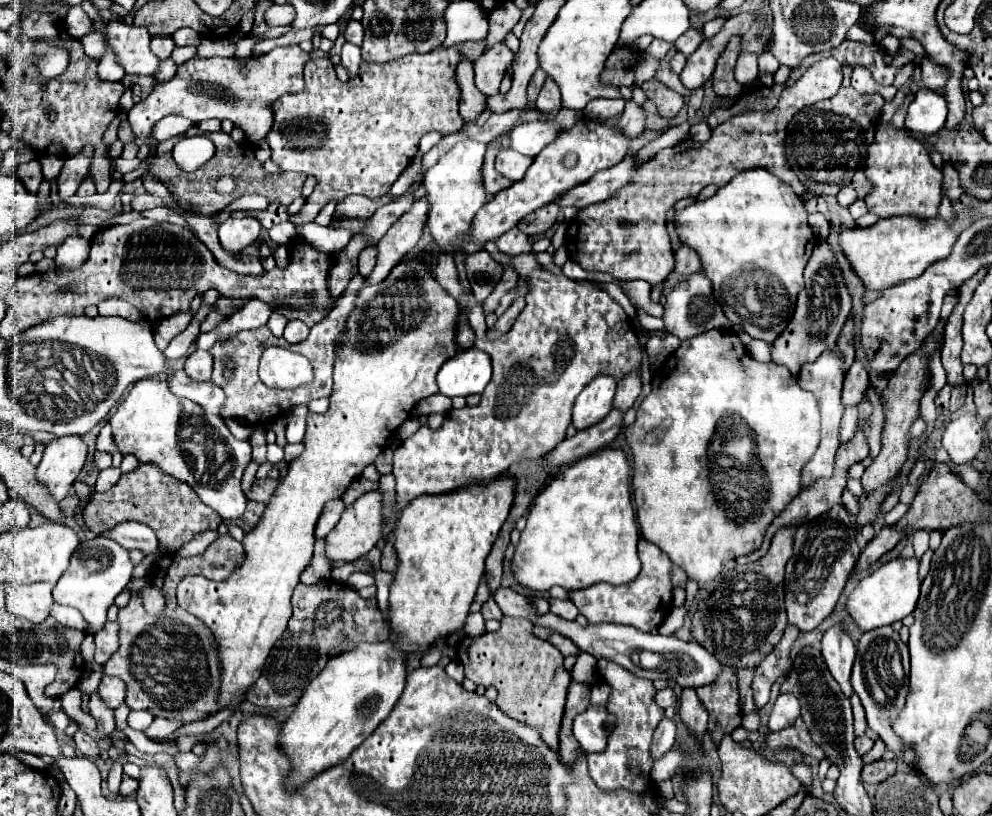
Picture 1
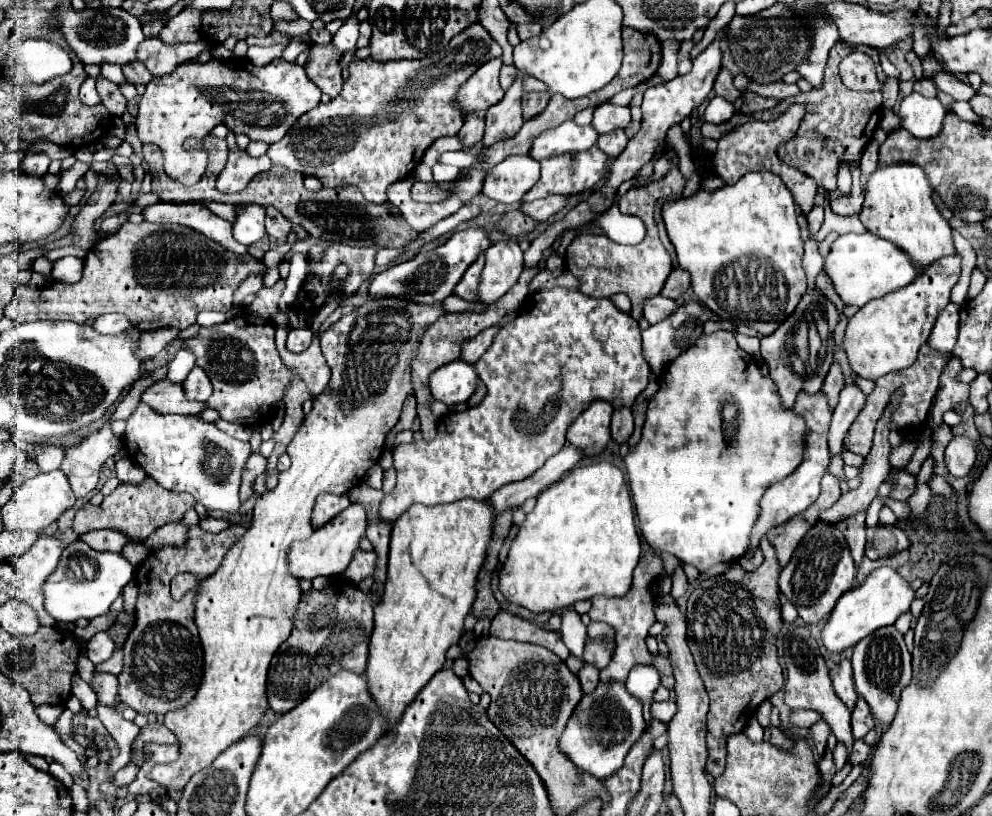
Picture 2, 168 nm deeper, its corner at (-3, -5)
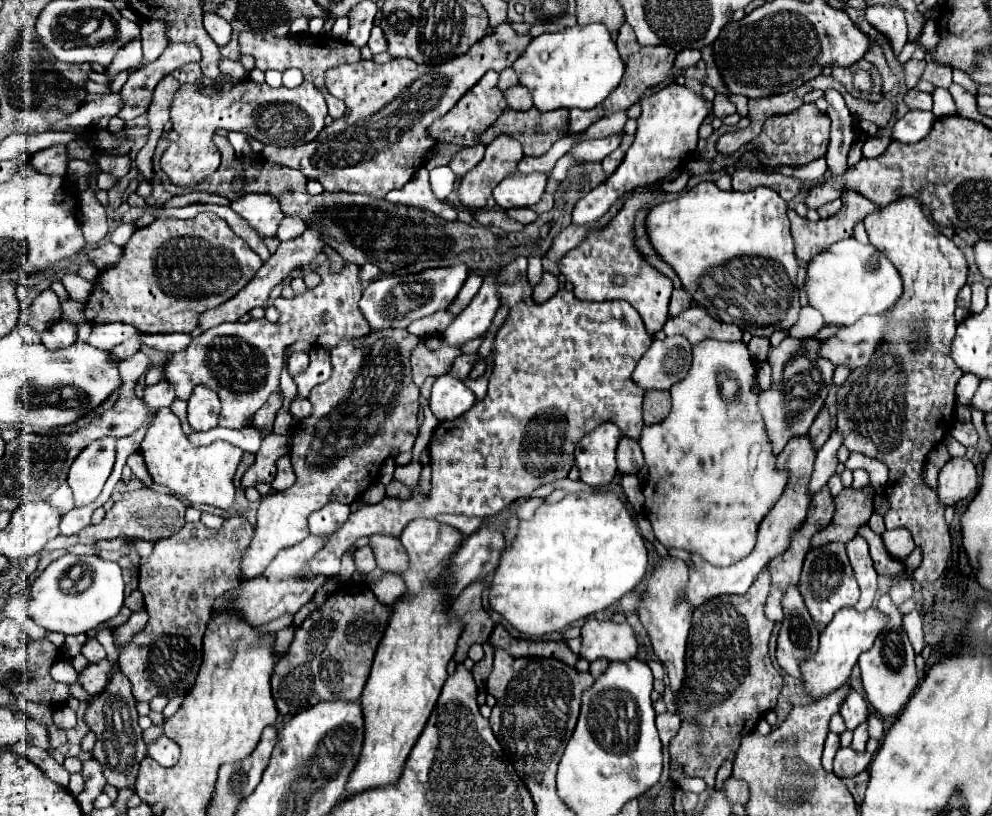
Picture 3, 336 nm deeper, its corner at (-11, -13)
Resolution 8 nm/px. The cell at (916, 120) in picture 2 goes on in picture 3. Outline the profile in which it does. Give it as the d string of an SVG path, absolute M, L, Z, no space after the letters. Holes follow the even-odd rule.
M909 110L903 118L899 118L893 126L893 138L905 144L913 144L923 140L933 124L935 124L935 116L933 112L923 112L923 110Z

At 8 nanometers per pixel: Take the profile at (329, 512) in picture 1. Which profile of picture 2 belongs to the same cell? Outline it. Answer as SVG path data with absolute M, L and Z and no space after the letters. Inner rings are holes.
M319 494L319 500L315 500L315 508L311 512L311 526L321 528L325 522L335 518L339 512L343 512L349 506L347 494Z

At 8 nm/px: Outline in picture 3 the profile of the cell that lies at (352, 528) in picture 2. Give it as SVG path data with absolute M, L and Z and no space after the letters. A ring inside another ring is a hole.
M333 534L309 536L307 540L291 546L291 548L283 548L261 576L243 584L243 588L229 590L219 600L215 600L213 612L219 612L223 608L235 608L235 612L243 612L243 616L247 616L251 620L251 624L255 624L255 626L267 624L267 622L283 616L283 614L295 616L297 610L303 604L307 604L313 598L313 594L327 582L327 576L319 576L319 578L309 576L309 580L307 580L307 578L299 578L299 574L301 574L303 566L307 566L315 558L315 554L331 540L331 536Z

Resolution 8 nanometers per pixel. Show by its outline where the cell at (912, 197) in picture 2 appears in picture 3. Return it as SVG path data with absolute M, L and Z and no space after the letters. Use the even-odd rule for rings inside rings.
M901 196L899 200L879 206L865 220L865 230L869 234L869 242L883 252L899 270L903 278L903 296L895 302L895 306L887 312L891 322L915 324L915 328L925 328L925 344L923 352L919 352L919 360L911 360L911 352L907 352L907 344L903 344L903 336L891 336L879 352L875 352L875 360L867 368L857 368L851 372L849 380L837 390L837 430L843 432L843 446L849 452L861 452L869 458L877 458L889 464L889 482L885 486L885 494L889 498L891 510L885 516L887 530L907 528L911 530L915 544L923 550L923 562L913 572L919 582L937 580L949 560L951 554L951 534L945 522L945 506L939 502L937 492L927 488L921 482L921 470L927 454L943 442L943 438L951 432L955 424L955 386L963 376L961 368L951 358L951 340L955 336L957 320L955 320L955 298L957 292L967 284L967 260L965 254L953 244L951 238L941 234L923 214L921 202L913 196Z

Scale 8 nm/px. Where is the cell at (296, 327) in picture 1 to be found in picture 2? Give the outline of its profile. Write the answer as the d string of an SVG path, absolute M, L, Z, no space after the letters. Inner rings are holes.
M295 328L287 336L287 350L299 354L311 344L311 338L313 338L313 332L309 328Z

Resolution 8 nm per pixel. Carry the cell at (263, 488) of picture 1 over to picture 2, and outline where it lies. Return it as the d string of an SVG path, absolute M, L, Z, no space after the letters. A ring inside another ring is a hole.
M252 453L243 468L243 476L241 476L241 488L239 488L239 496L241 500L247 500L251 496L251 482L265 472L265 456L263 454Z

